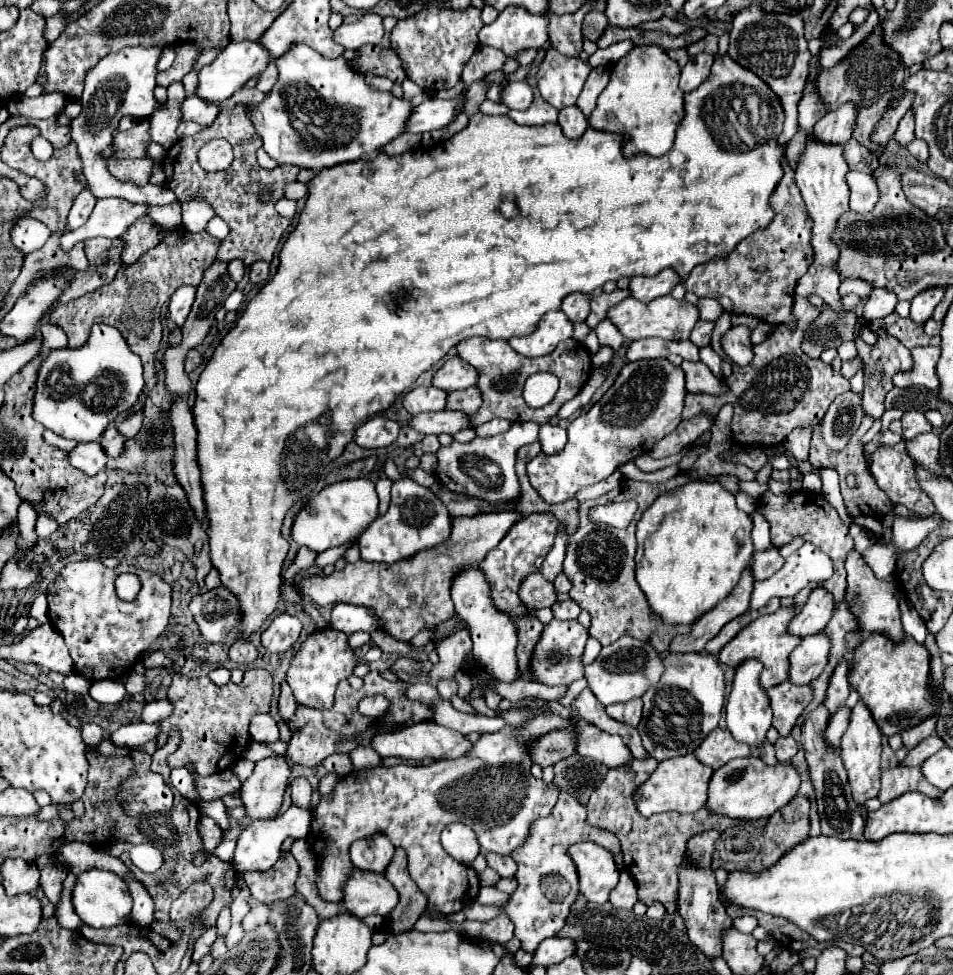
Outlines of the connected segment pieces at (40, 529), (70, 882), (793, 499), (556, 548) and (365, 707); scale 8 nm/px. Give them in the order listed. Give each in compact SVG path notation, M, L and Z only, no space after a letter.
M39 515L39 519L37 519L37 535L39 535L39 539L49 537L51 533L55 533L57 527L59 527L57 521L53 521L53 519L45 517L45 515Z
M72 873L72 878L67 878L64 881L63 889L61 891L61 901L59 901L59 905L57 905L55 909L55 916L62 927L79 931L83 922L75 913L71 902L76 878L77 876Z
M765 491L763 497L757 503L757 511L769 521L771 525L771 543L775 547L783 547L785 543L789 543L793 537L801 535L805 537L805 541L817 545L821 551L825 551L833 563L835 563L835 575L823 585L825 589L831 589L833 597L837 599L837 605L843 601L845 595L845 553L849 553L853 549L853 537L849 535L849 527L843 525L843 521L839 519L837 511L825 501L823 495L819 493L791 493L791 495L773 495L771 491Z
M559 525L559 535L555 539L553 549L549 551L549 555L545 557L541 565L540 572L549 582L553 583L557 575L563 571L563 559L565 559L565 543L567 543L567 535L563 531L563 527Z
M379 695L365 697L359 703L359 713L367 715L367 717L381 717L381 713L385 713L385 709L387 709L387 701L385 701L385 697L379 697Z

